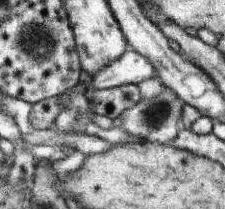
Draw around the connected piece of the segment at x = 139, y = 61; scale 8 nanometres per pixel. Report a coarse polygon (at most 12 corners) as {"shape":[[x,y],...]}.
{"shape":[[129,47],[119,59],[59,97],[66,109],[77,92],[139,85],[157,77],[151,60]]}

